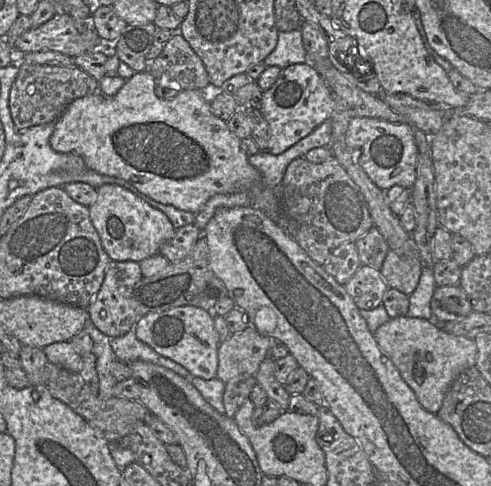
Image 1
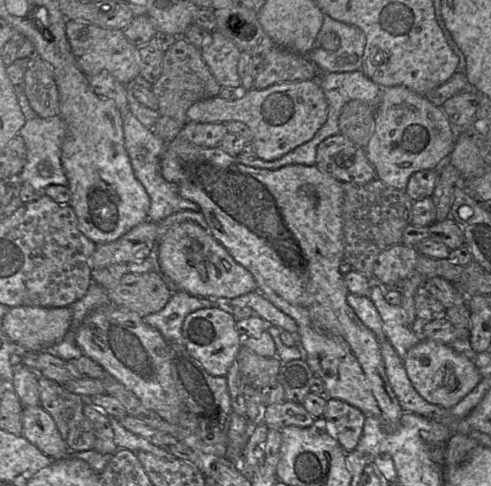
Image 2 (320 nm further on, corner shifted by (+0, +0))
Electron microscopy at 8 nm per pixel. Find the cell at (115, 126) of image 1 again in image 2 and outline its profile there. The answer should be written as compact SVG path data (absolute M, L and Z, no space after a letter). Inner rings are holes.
M179 136L166 144L160 159L160 168L163 178L178 186L179 194L182 198L190 200L199 206L212 236L228 251L237 263L252 274L257 284L257 291L275 307L296 321L301 342L307 352L306 362L315 374L315 377L319 377L324 382L329 398L338 399L354 406L366 417L378 419L386 432L394 432L399 426L404 411L388 381L380 344L375 334L362 323L353 308L348 304L347 295L349 291L345 284L344 276L340 272L340 264L344 256L344 191L342 182L322 172L316 165L289 165L277 170L245 166L239 163L236 157L224 152L219 146L205 148L192 144Z

